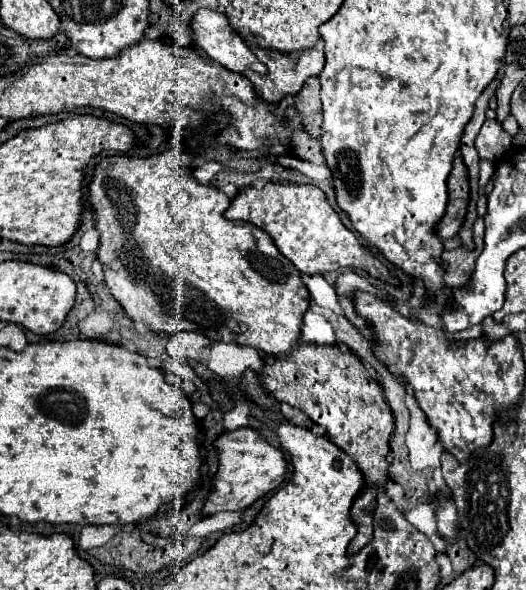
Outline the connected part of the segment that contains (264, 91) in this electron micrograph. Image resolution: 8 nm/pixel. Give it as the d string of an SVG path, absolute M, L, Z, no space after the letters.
M251 44L251 48L259 56L259 60L269 68L269 74L267 76L259 76L257 72L245 72L245 76L253 82L253 88L255 88L255 94L259 96L259 100L265 100L267 104L279 104L289 94L295 96L309 78L321 74L321 68L325 64L325 54L323 54L321 44L317 44L317 48L307 50L307 54L293 52L291 56L289 54L281 54L281 52L269 52L269 50L257 48L255 44Z

